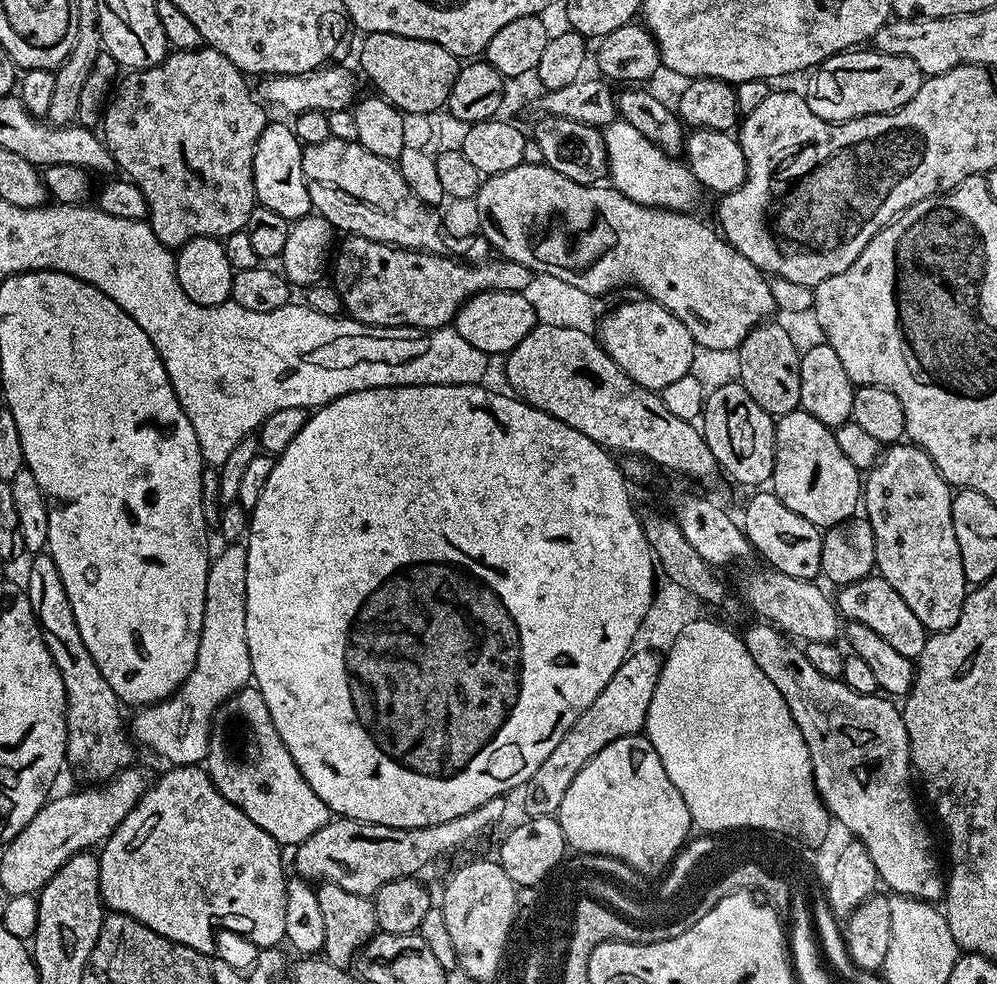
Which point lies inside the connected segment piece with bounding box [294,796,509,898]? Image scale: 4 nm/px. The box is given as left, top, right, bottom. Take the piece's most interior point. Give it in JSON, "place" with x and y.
{"place":[361,857]}

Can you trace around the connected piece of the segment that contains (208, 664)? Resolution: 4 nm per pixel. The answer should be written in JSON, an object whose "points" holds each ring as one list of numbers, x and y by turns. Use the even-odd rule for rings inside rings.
{"points":[[229,543,222,547,220,553,215,553,214,559,208,565,208,577,206,578,206,602,204,603,204,621,202,622,202,630,200,631,200,641,198,642,198,658,194,662,194,670,190,670,190,674,186,678,186,682,182,682,182,686,178,688,173,696,167,700,160,701,159,704,149,704,141,707,140,712,133,720,130,720,130,736,137,745,145,744,152,752,157,752,167,763,172,766,181,764,199,765,201,762,207,761,208,758,208,739,212,733,212,716,219,708,227,702,232,696,240,692,244,688,249,687,252,680,252,663,250,662,250,646,246,642,246,554,247,547,243,543]]}

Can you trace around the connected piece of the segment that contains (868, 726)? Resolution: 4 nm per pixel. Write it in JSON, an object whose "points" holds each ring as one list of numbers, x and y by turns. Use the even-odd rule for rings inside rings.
{"points":[[755,622,749,626,745,632,742,632,742,639,746,650,750,650,750,654,754,658,754,662,758,662,758,670,762,670,762,674,766,674,766,678,770,678,770,682,774,682,774,686,778,690,778,694,782,694,782,698,786,702,786,706,790,706,790,714,794,718,794,722,798,726,798,730,802,734,802,738,806,742,806,746,810,750,810,758,812,759,812,776,816,779,816,791,820,793,820,798,824,802,825,808,828,809,831,819,836,820,844,828,852,831,851,835,855,839,861,840,866,846,866,850,870,854,870,858,874,858,874,866,876,867,877,877,891,891,898,896,913,896,916,900,926,900,936,902,943,897,944,885,946,883,943,875,936,876,936,856,932,853,932,836,928,833,928,828,924,825,924,820,920,817,920,812,916,809,916,800,912,797,912,784,908,779,913,779,914,769,912,766,912,755,910,754,910,738,906,734,906,722,904,721,903,711,899,707,896,708,891,699,883,694,871,696,870,694,858,694,858,690,850,690,850,686,846,686,843,680,835,680,834,678,826,678,826,674,818,674,818,670,814,670,814,666,810,666,810,658,806,658,803,647,795,639,789,638,779,628,767,622]]}

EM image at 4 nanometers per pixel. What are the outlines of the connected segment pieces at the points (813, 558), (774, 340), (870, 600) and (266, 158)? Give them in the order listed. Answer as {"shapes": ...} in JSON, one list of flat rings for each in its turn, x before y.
{"shapes":[[[760,490,757,496,748,500,742,517,742,527,753,549,758,553,765,565,771,566,777,572,790,574,790,578,802,578,815,581,821,575,822,542,821,529,815,524,806,522,802,514,794,514,790,506,786,506,771,490]],[[765,322,757,324,740,343,741,358,739,383,744,385,746,394,762,406,774,418,779,418,800,408,800,354,792,336,780,324]],[[873,574,858,582,845,584,837,592,840,593,835,593,834,603,845,621,870,626,870,630,874,630,874,634,879,634,885,642,890,642,890,646,894,646,898,654,906,654,913,658,920,657,929,633,922,626,922,622,914,618,910,606,902,602,898,590,894,590,890,582,886,582,878,574]],[[268,123,258,138,258,146,254,150,254,190,259,207,274,210,274,214,282,214,289,222,295,222,313,211,310,190,306,190,306,174,302,174,302,154,304,148,300,139,294,135,287,123]]]}

